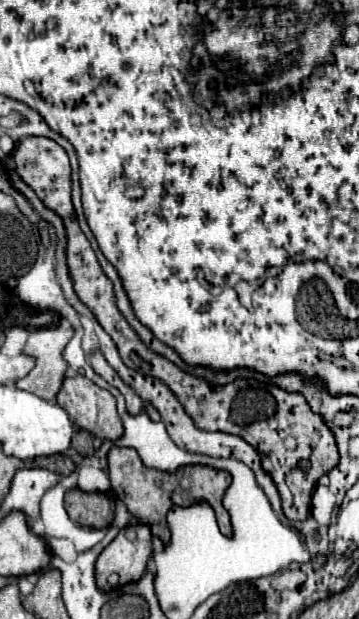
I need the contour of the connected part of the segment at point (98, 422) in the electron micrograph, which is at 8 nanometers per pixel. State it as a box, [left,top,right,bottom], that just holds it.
[58,374,124,440]

